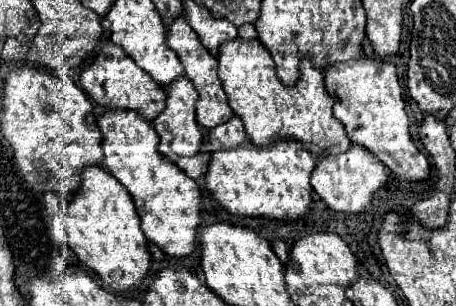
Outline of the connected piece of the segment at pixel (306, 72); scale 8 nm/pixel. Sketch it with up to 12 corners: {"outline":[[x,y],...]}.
{"outline":[[258,39],[220,45],[218,77],[252,143],[348,149],[324,73],[292,87]]}

